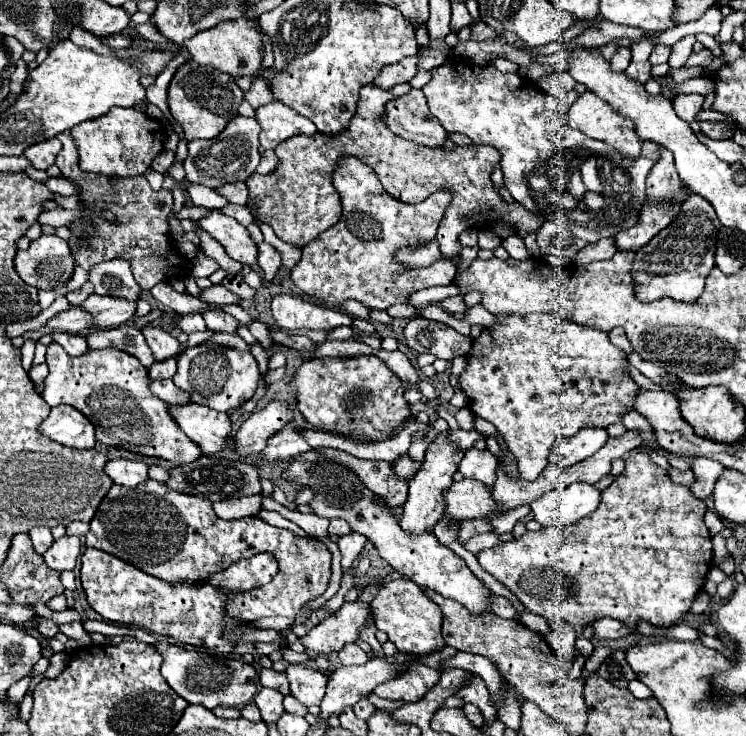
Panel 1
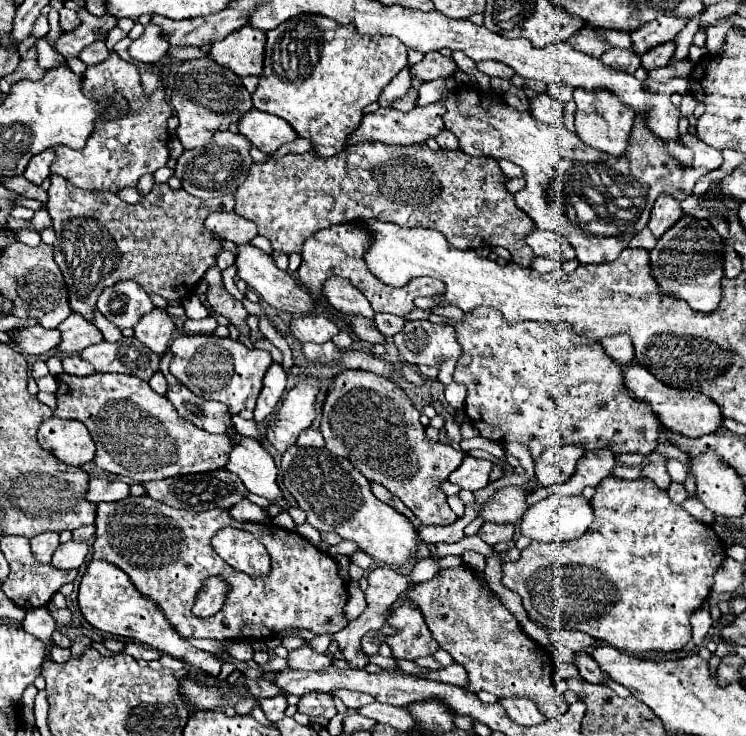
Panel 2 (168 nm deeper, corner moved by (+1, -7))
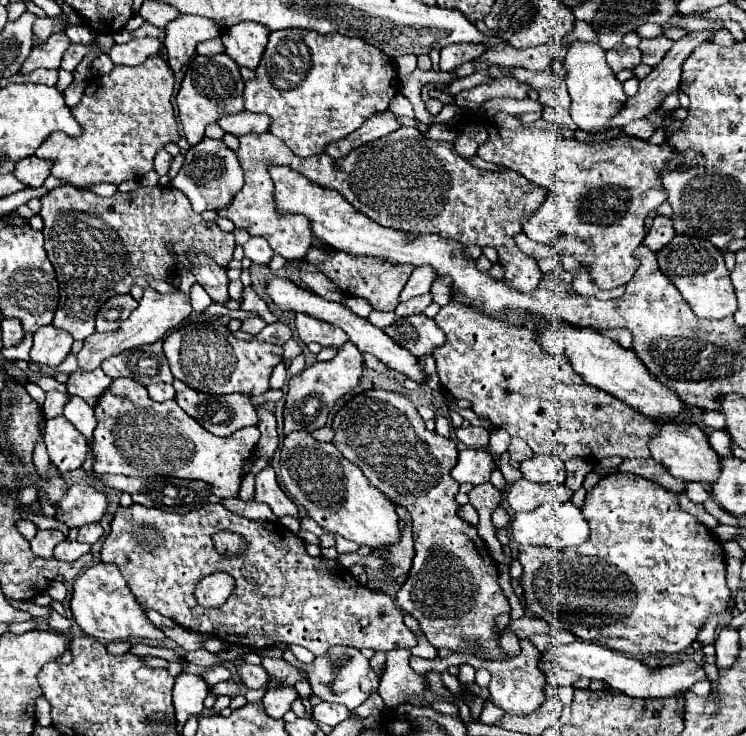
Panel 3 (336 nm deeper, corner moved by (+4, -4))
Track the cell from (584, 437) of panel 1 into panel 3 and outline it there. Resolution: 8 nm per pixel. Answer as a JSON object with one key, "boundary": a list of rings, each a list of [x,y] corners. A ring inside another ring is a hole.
{"boundary":[[[534,454],[520,464],[520,470],[524,478],[532,482],[548,482],[560,486],[566,480],[564,462],[552,454]]]}

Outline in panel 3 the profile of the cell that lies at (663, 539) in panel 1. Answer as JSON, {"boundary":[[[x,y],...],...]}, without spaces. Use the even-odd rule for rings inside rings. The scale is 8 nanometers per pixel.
{"boundary":[[[612,472],[606,474],[588,494],[584,500],[584,506],[581,512],[586,518],[586,522],[590,524],[590,536],[588,540],[576,546],[576,548],[566,548],[566,550],[552,550],[546,546],[520,546],[518,558],[520,564],[524,568],[522,576],[520,576],[520,586],[524,590],[524,598],[526,598],[526,608],[530,614],[534,614],[536,618],[546,620],[550,626],[554,628],[562,628],[572,632],[576,638],[580,640],[588,640],[588,642],[598,642],[602,646],[608,646],[616,652],[624,652],[630,658],[644,658],[648,654],[674,654],[680,650],[686,650],[694,640],[698,630],[702,628],[704,620],[708,614],[712,612],[722,612],[730,600],[730,588],[726,586],[726,564],[724,564],[724,550],[720,546],[720,542],[714,538],[714,534],[700,524],[692,514],[682,512],[676,504],[674,492],[664,490],[660,484],[650,482],[642,476],[636,474],[626,474],[626,472]]]}

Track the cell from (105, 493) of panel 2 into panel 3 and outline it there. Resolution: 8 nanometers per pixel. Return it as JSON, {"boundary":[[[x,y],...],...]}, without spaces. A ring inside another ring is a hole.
{"boundary":[[[88,484],[70,486],[66,496],[60,500],[60,510],[56,514],[68,528],[84,526],[90,522],[100,522],[108,508],[108,496]]]}

